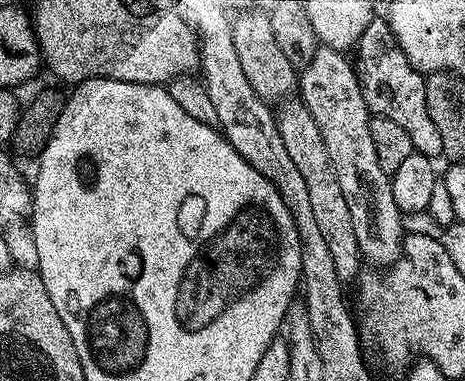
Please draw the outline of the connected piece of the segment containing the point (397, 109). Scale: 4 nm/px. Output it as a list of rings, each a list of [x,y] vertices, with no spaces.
[[[376,17],[365,25],[365,33],[361,33],[357,44],[357,74],[361,93],[365,97],[365,105],[372,116],[389,117],[389,121],[397,121],[405,133],[409,133],[409,141],[413,141],[413,152],[438,160],[443,154],[441,149],[441,132],[433,125],[433,117],[429,117],[429,105],[425,101],[424,72],[419,71],[405,57],[393,29],[386,18]]]

